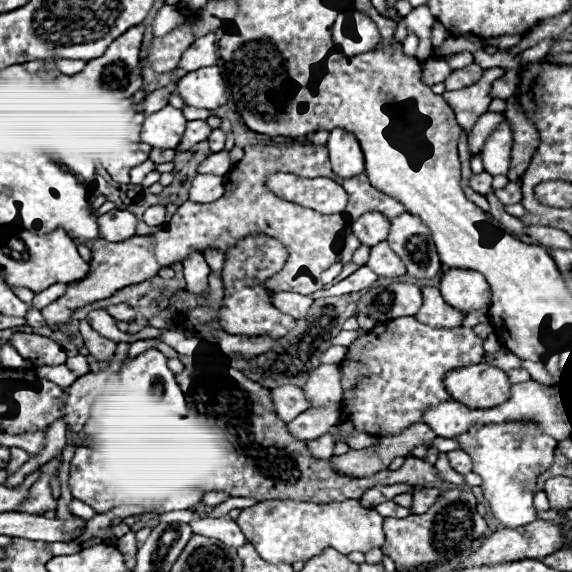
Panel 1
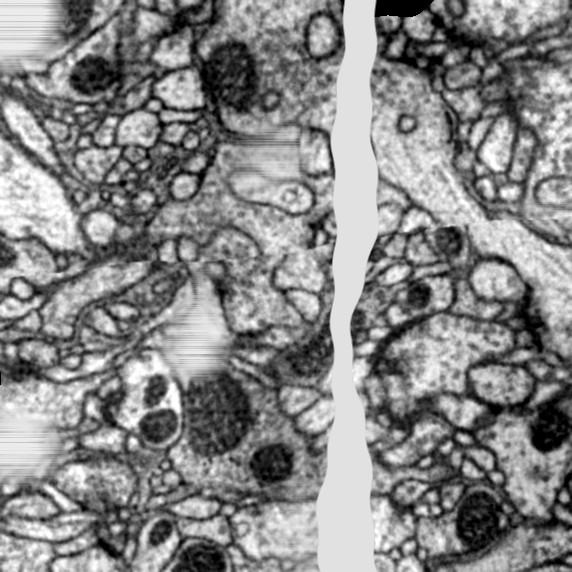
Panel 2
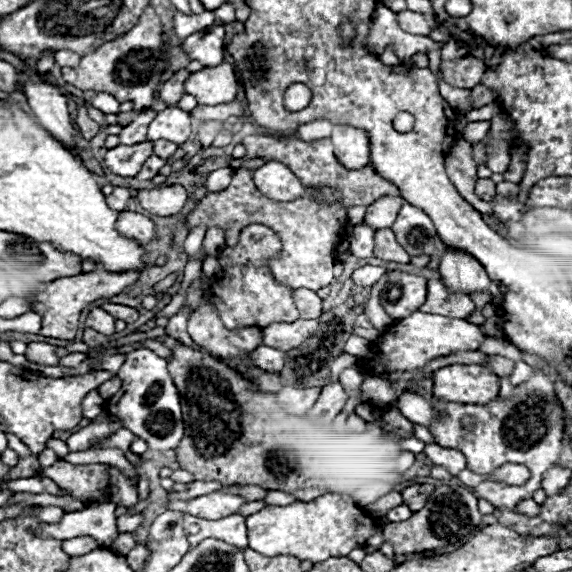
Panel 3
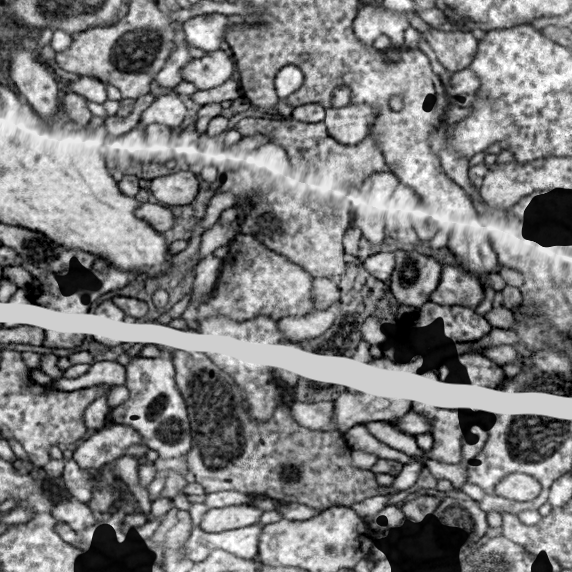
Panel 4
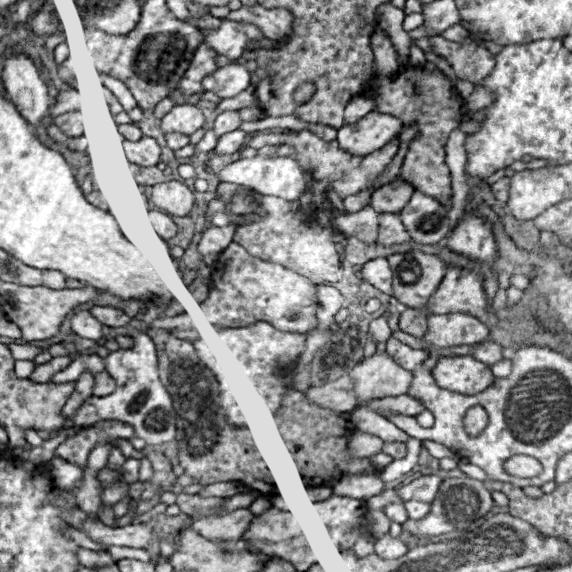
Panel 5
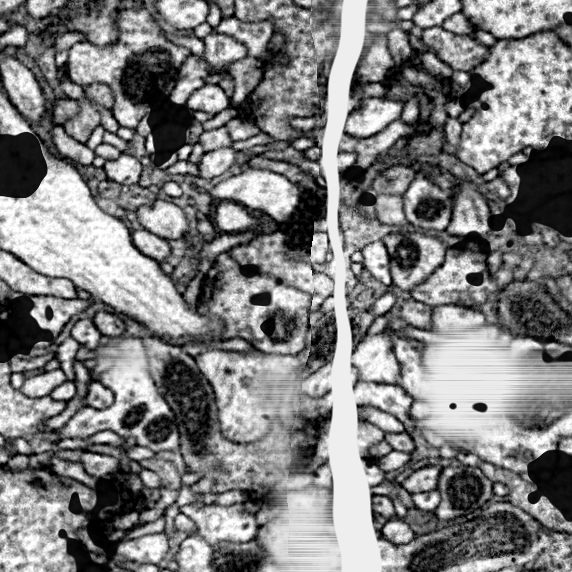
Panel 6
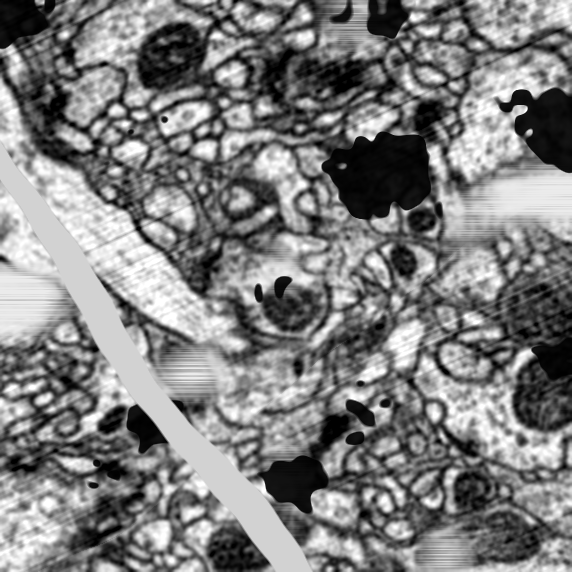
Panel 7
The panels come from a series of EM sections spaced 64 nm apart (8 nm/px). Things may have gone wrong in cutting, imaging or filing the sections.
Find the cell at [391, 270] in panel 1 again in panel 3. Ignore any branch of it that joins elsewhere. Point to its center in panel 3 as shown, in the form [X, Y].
[386, 248]

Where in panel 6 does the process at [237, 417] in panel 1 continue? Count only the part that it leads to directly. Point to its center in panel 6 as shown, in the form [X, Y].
[269, 469]

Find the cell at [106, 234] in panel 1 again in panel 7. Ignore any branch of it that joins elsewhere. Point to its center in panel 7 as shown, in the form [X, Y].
[160, 234]

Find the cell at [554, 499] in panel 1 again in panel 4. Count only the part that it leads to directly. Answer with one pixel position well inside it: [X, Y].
[565, 490]

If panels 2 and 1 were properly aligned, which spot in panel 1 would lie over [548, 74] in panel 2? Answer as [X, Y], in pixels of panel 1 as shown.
[550, 73]

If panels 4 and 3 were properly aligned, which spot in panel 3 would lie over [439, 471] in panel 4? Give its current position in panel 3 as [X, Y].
[431, 457]

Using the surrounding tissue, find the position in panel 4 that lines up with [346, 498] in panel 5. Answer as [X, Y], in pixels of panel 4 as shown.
[344, 515]

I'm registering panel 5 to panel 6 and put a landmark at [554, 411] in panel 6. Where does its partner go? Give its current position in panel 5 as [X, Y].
[553, 423]

